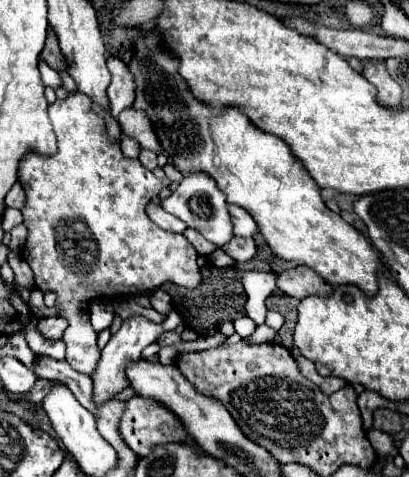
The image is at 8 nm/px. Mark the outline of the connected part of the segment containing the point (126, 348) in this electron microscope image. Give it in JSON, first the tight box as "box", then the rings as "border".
{"box":[93,310,183,403],"border":[[[172,310],[169,315],[166,316],[165,320],[161,324],[153,323],[151,319],[147,319],[145,315],[131,315],[129,319],[125,319],[119,327],[119,331],[115,335],[111,335],[109,343],[105,345],[105,349],[101,351],[101,361],[99,361],[99,367],[95,369],[93,373],[93,397],[95,397],[95,403],[105,403],[109,401],[117,391],[121,391],[123,387],[129,385],[127,377],[125,377],[125,367],[129,361],[133,359],[139,359],[141,357],[141,351],[155,343],[163,333],[167,331],[173,331],[183,322],[181,315],[176,310]]]}

